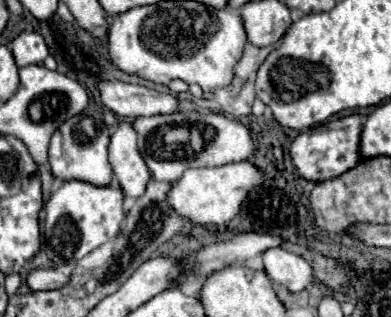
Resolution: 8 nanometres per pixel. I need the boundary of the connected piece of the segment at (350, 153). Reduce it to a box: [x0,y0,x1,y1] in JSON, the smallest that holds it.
[288,114,362,182]

